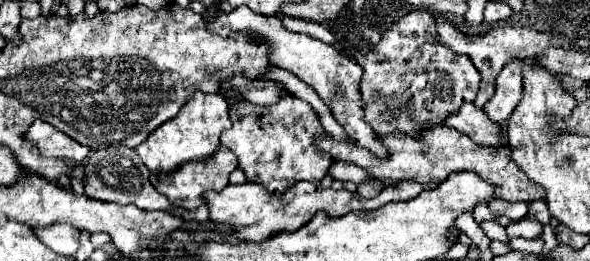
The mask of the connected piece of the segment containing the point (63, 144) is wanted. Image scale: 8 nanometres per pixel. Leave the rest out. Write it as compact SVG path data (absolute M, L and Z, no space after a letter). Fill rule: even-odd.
M40 119L30 125L30 129L24 133L24 139L38 149L40 157L58 157L72 163L82 163L90 153L88 147L82 147L78 141Z

